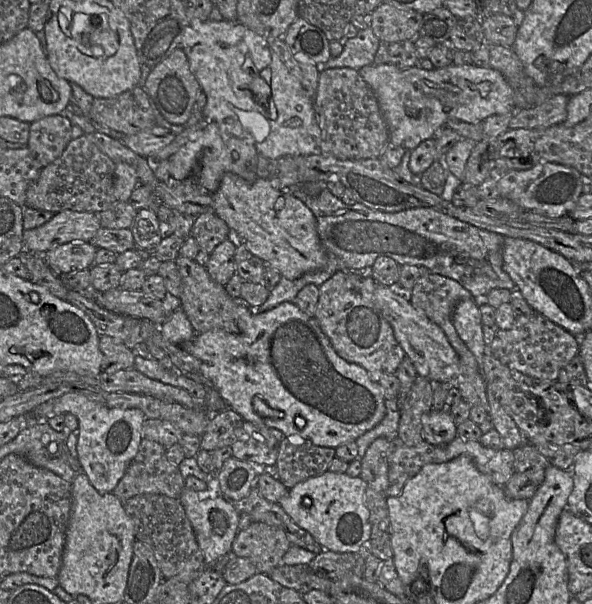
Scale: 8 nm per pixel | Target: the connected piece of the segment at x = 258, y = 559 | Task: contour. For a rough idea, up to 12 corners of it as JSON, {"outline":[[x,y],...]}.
{"outline":[[252,521],[232,552],[269,575],[291,543],[283,530]]}

